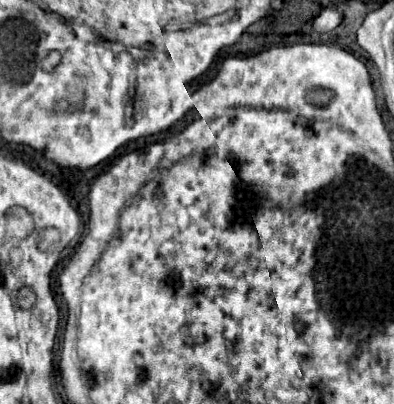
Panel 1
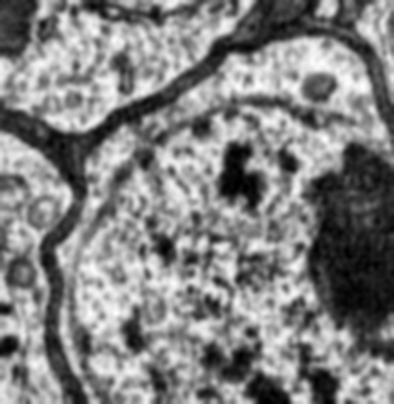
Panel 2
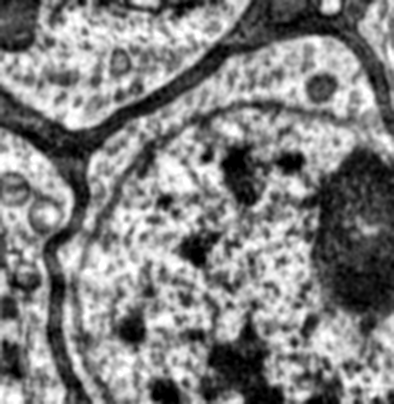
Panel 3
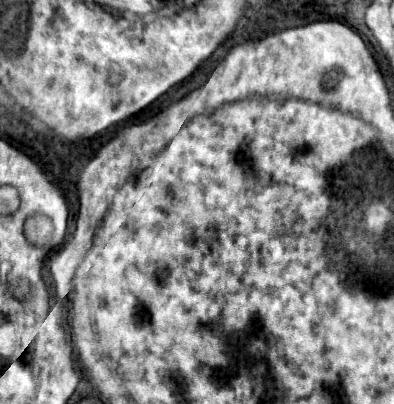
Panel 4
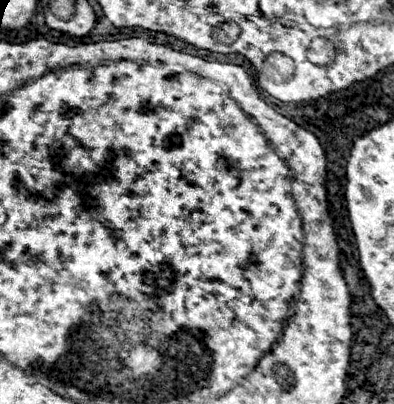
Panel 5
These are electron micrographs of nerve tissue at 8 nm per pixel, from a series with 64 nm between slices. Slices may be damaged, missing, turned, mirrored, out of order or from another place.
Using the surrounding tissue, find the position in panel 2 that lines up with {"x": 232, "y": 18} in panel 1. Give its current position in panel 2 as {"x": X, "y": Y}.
{"x": 229, "y": 10}

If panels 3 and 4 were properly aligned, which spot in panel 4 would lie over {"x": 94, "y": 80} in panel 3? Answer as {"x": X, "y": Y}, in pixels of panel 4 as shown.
{"x": 86, "y": 91}

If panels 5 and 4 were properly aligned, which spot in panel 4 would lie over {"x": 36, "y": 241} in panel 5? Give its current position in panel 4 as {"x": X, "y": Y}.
{"x": 310, "y": 361}

